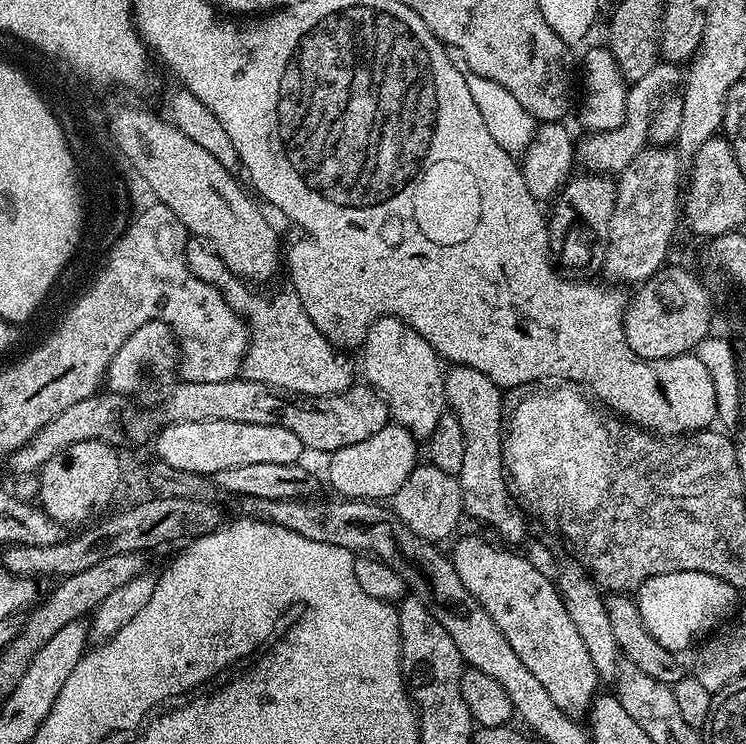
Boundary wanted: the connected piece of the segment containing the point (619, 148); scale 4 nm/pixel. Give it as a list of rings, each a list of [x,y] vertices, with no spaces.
[[[658,62],[650,74],[638,78],[628,89],[628,101],[626,102],[626,114],[622,126],[618,126],[609,132],[593,132],[585,135],[584,141],[576,144],[576,160],[584,163],[589,173],[592,174],[619,174],[643,148],[649,147],[648,131],[652,121],[652,113],[655,112],[658,101],[669,90],[681,83],[682,72],[677,65],[667,62]]]

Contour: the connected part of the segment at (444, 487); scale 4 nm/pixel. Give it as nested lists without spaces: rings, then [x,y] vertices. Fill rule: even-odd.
[[[427,462],[417,463],[410,478],[406,478],[406,482],[402,482],[400,489],[390,497],[390,507],[393,514],[418,538],[433,542],[446,539],[455,530],[460,516],[465,515],[459,479]]]

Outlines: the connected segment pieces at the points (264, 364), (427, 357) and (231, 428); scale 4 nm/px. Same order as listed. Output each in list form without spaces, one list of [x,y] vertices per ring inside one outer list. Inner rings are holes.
[[[189,239],[184,260],[188,269],[202,282],[217,288],[230,308],[248,325],[248,349],[240,367],[243,379],[266,382],[307,396],[333,396],[353,383],[352,368],[343,351],[337,350],[310,322],[310,314],[302,310],[298,294],[290,286],[272,297],[251,292],[249,285],[233,274],[202,240]]]
[[[383,316],[364,333],[364,376],[371,387],[383,396],[388,404],[391,419],[407,428],[413,436],[426,438],[438,426],[438,418],[446,410],[444,373],[441,357],[406,322],[397,316]]]
[[[182,422],[166,424],[154,437],[156,452],[163,463],[174,466],[178,470],[198,472],[202,476],[211,477],[218,470],[226,470],[229,466],[247,466],[250,462],[286,462],[295,464],[306,452],[304,444],[295,434],[290,434],[282,426],[250,426],[250,422]]]

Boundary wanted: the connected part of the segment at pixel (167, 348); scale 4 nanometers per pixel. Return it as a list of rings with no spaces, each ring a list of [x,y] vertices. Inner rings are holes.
[[[151,320],[150,322],[138,326],[130,338],[122,344],[118,354],[114,356],[106,377],[107,391],[116,393],[119,396],[127,396],[136,401],[140,406],[156,406],[164,399],[166,390],[173,387],[173,378],[178,372],[178,337],[167,324],[160,320]]]

